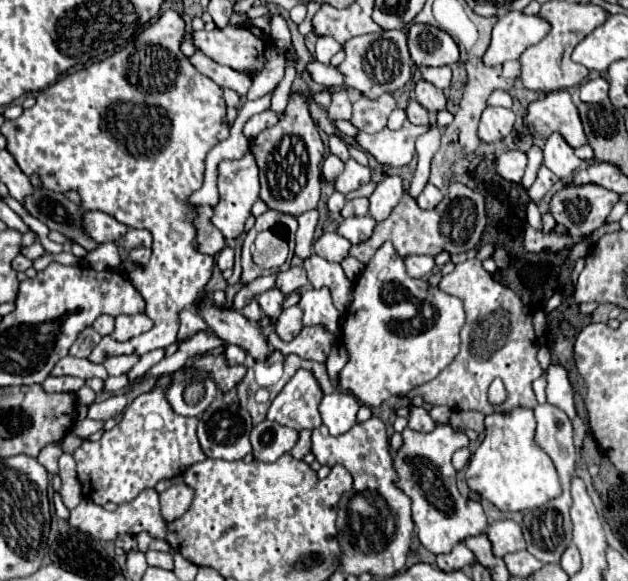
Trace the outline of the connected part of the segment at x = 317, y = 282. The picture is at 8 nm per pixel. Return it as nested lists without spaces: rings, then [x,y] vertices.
[[[312,255],[304,261],[308,281],[314,289],[326,287],[332,293],[332,301],[340,313],[346,313],[352,303],[352,281],[344,275],[338,263],[328,263],[318,255]]]

